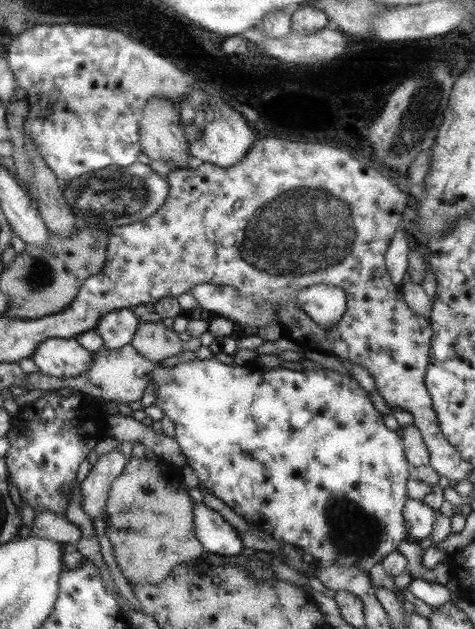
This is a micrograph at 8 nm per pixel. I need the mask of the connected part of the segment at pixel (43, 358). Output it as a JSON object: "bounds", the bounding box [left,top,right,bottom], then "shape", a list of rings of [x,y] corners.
{"bounds":[29,338,94,378],"shape":[[[52,338],[39,343],[35,354],[29,358],[35,362],[40,369],[40,374],[57,378],[75,378],[83,376],[90,371],[93,364],[94,353],[84,349],[75,338],[60,339]]]}

